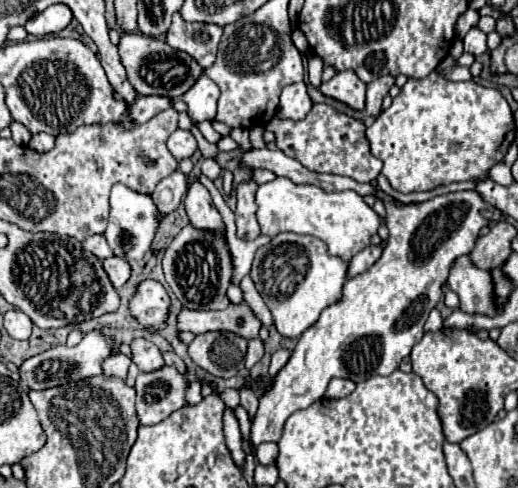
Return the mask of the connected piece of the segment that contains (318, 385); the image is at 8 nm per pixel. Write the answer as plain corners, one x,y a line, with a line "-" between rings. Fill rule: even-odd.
380,189
378,197
386,203
386,227
390,231
382,257
366,273
350,277
344,285
344,299
324,309
318,323
314,323
314,327
302,333
296,349
292,351
292,357
288,359
284,369
274,377
274,385
260,397
260,407
252,421
250,433
250,441
254,447
264,441
278,441
282,437
286,419
294,411
306,409
314,401
322,399
330,379
342,377
358,383
374,375
390,375
392,371
396,371
400,361
408,357
412,347
422,339
424,323
442,297
442,287
446,283
452,261
460,255
468,255
474,249
478,231
490,221
500,219
502,215
498,209
484,203
476,191
448,193
424,203
402,207
396,207
392,197
384,195

